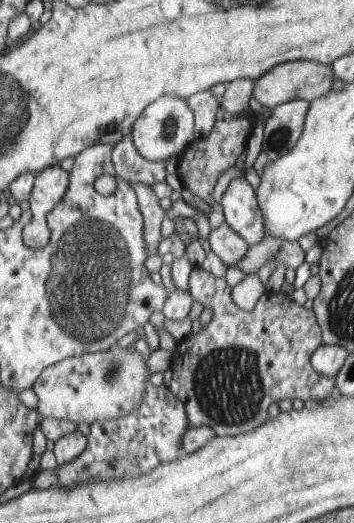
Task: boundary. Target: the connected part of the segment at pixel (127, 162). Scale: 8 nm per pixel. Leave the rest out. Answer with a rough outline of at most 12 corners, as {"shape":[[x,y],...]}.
{"shape":[[132,135],[115,145],[116,174],[151,186],[178,157],[149,162]]}

